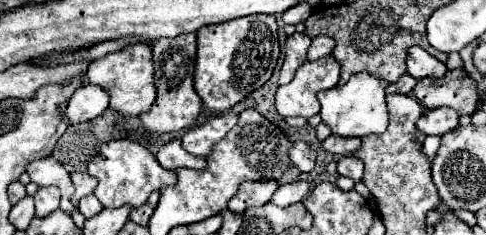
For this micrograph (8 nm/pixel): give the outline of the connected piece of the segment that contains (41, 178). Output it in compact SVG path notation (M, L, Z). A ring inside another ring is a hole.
M47 156L43 160L33 160L27 166L27 174L31 176L31 182L37 186L57 186L61 190L60 209L71 215L75 206L70 201L73 194L73 182L69 178L69 172L53 158Z

